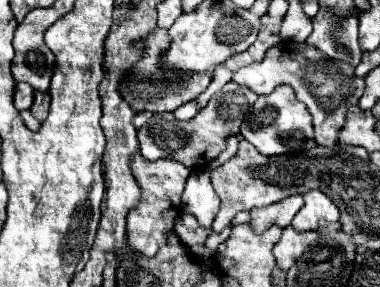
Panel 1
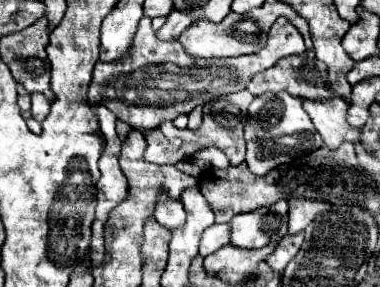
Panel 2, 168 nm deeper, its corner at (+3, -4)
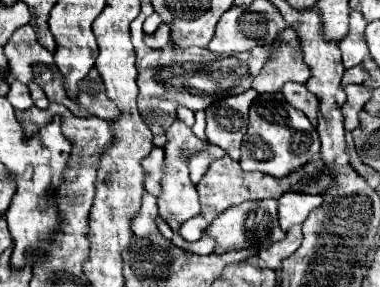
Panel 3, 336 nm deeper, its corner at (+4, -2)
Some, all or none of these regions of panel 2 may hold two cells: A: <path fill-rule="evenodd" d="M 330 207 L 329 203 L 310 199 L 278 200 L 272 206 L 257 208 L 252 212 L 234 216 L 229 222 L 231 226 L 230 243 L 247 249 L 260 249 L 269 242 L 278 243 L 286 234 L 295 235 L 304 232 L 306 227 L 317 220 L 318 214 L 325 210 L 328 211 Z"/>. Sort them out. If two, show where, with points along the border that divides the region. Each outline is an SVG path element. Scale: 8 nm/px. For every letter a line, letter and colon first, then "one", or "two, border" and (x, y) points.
A: two, border (287, 201), (288, 217), (287, 233)

